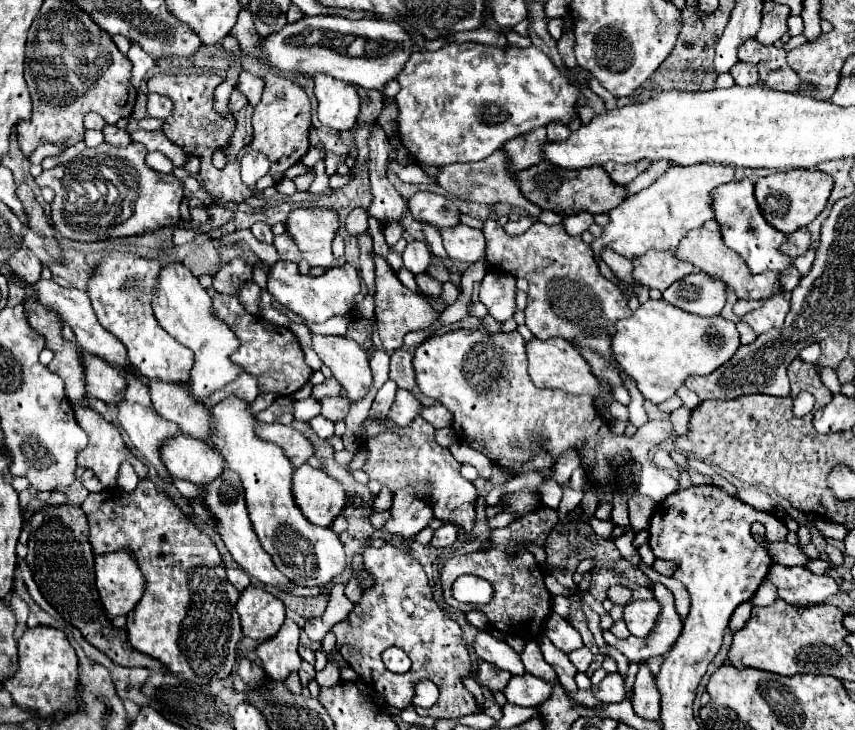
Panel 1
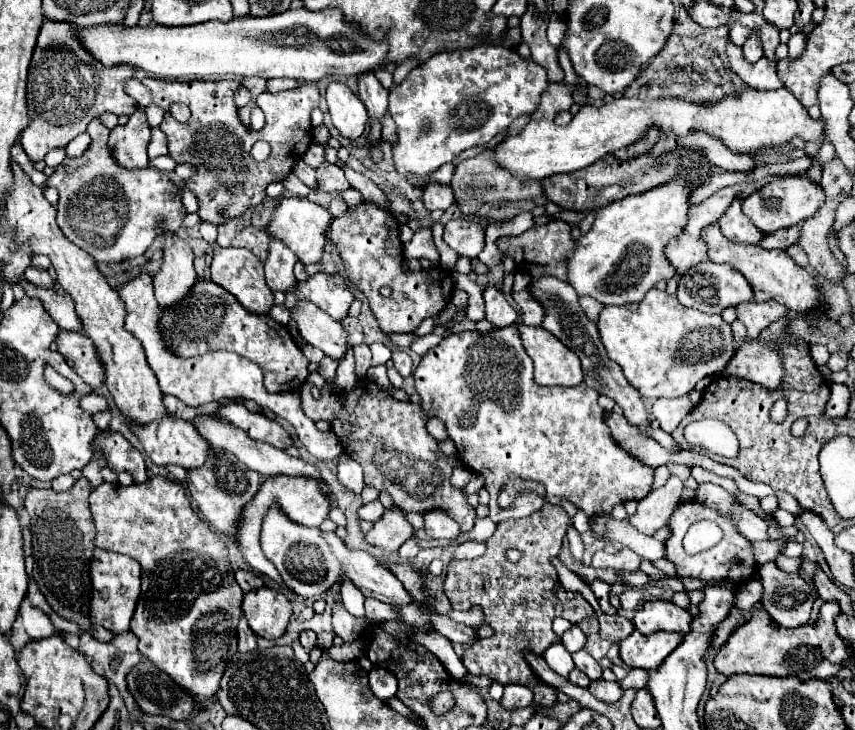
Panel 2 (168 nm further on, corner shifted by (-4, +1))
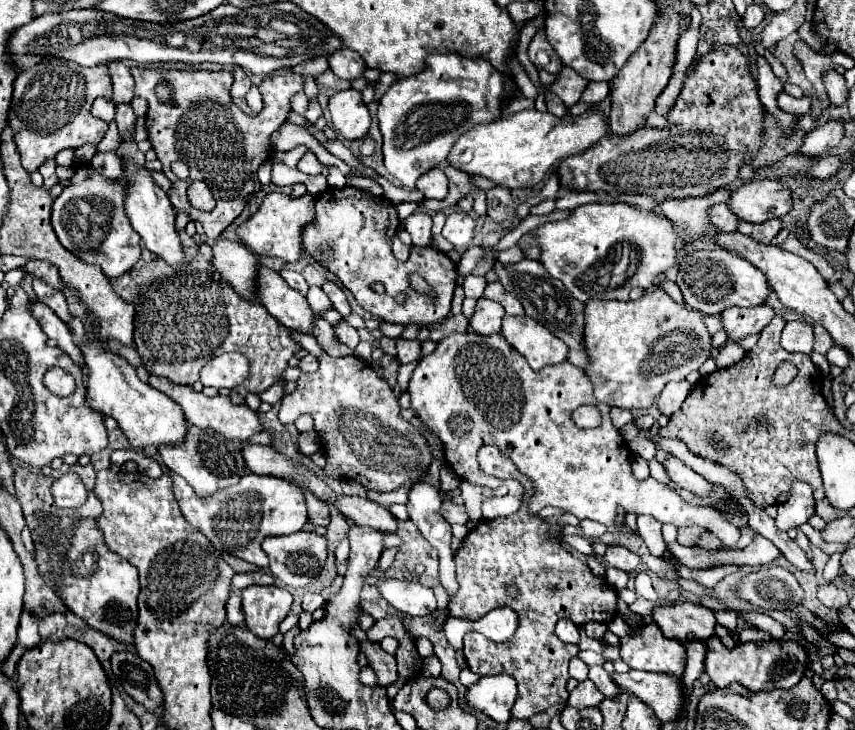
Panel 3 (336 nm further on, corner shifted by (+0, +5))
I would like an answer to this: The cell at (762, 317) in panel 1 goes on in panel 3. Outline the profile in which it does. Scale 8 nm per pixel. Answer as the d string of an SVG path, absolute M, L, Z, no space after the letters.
M768 304L762 306L750 306L750 308L726 308L722 312L722 324L728 332L730 340L746 338L750 334L758 334L774 316L774 308Z

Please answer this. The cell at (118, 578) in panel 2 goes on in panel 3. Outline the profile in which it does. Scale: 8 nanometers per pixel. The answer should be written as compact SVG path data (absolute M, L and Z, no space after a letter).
M84 520L76 526L68 552L70 554L62 566L62 582L56 586L62 602L90 628L104 632L118 642L132 644L132 630L138 618L136 598L140 592L136 566L126 562L126 558L114 554L104 544L104 536L96 528L94 520Z

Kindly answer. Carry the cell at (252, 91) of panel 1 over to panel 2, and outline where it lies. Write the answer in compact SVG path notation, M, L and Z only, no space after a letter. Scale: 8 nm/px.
M276 78L268 82L268 92L278 92L278 90L286 90L286 88L296 88L298 80L292 78Z

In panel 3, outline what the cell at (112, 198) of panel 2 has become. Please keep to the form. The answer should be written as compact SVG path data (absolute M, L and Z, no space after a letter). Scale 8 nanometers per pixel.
M74 162L70 186L52 206L52 226L60 244L84 262L98 264L108 278L122 276L140 258L140 238L126 218L124 196L126 182L102 178L102 174L90 170L90 162Z

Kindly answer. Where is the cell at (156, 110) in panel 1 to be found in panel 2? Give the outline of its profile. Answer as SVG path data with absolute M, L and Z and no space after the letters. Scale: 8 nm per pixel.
M130 78L130 80L126 80L124 82L126 86L126 92L136 100L136 104L138 106L142 106L142 108L146 108L148 104L152 104L152 98L150 98L150 92L146 90L146 86L142 86L140 84L140 80L136 80L136 78Z

